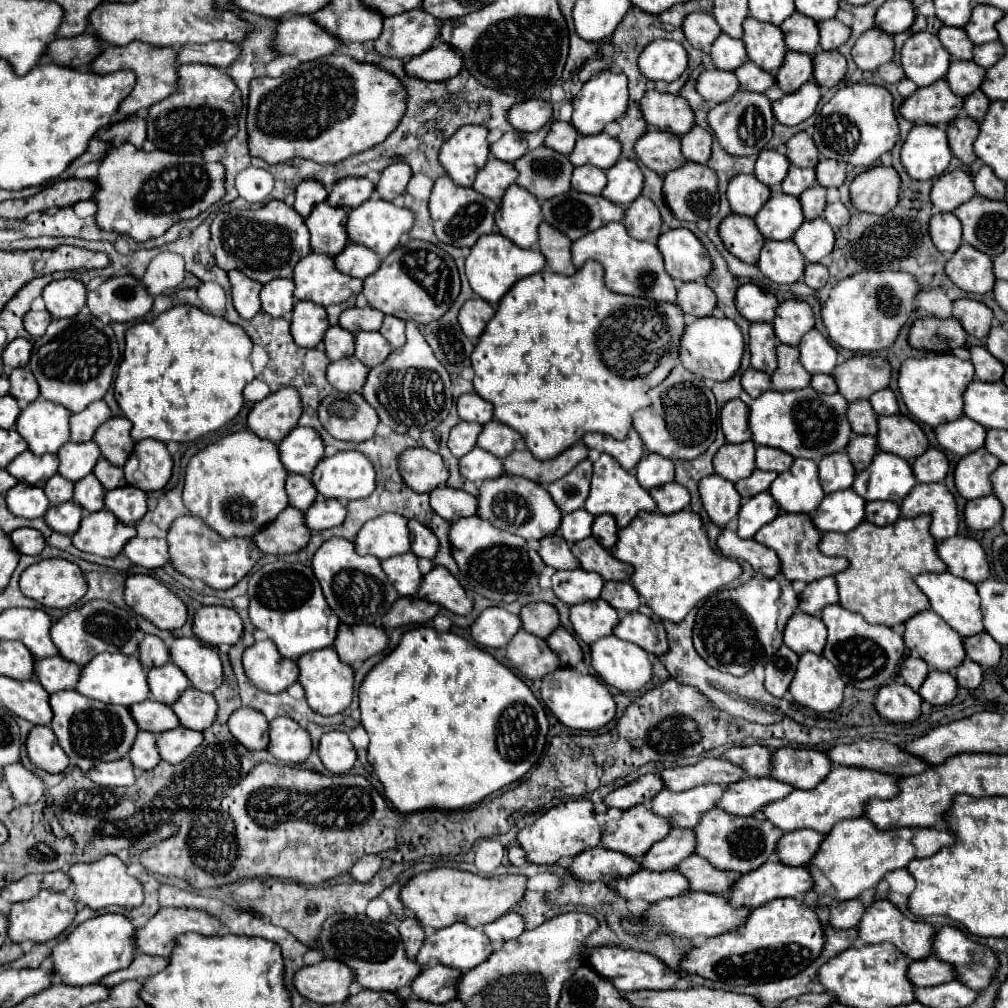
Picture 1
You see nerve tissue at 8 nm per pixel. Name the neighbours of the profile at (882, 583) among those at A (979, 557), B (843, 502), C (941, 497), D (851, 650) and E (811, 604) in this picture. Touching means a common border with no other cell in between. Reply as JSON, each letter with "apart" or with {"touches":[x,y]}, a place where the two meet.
{"A":{"touches":[939,556]},"B":{"touches":[844,532]},"C":{"touches":[930,522]},"D":{"touches":[863,616]},"E":{"touches":[837,588]}}

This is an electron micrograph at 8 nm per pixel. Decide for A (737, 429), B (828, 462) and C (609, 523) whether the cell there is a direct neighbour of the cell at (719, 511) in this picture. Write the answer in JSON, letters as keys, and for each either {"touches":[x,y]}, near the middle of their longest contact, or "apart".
{"A":"apart","B":"apart","C":"apart"}

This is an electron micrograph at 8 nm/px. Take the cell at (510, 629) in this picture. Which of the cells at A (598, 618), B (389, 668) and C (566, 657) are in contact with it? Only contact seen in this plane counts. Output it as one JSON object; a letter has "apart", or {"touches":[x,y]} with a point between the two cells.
{"A":"apart","B":{"touches":[479,645]},"C":"apart"}

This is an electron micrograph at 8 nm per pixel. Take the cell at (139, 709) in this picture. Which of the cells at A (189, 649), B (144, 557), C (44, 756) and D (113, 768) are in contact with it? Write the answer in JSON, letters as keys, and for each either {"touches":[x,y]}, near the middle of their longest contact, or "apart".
{"A":"apart","B":"apart","C":"apart","D":"apart"}

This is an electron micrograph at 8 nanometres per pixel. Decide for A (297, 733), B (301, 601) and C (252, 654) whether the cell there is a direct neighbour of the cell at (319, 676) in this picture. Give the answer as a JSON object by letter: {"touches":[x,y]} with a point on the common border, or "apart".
{"A":"apart","B":{"touches":[315,650]},"C":{"touches":[298,670]}}

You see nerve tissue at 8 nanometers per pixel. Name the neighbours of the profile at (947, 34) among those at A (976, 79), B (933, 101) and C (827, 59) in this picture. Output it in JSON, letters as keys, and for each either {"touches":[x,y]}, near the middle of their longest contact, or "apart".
{"A":{"touches":[962,59]},"B":"apart","C":"apart"}

